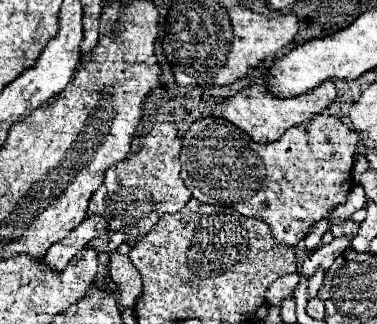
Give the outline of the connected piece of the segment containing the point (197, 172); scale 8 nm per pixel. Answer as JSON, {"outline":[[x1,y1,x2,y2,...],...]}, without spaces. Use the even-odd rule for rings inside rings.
{"outline":[[326,114,314,116,314,120,308,124,288,128,280,140,270,144,256,144,240,128,224,122,224,118,206,116,196,120,182,136,180,178,196,200,218,206,226,204,238,210,242,216,260,218,270,226,272,236,280,244,296,246,306,238,310,226,314,226,314,218,318,222,326,212,346,202,346,196,352,188,352,164,356,160,356,146,356,130,350,130,344,122]]}

